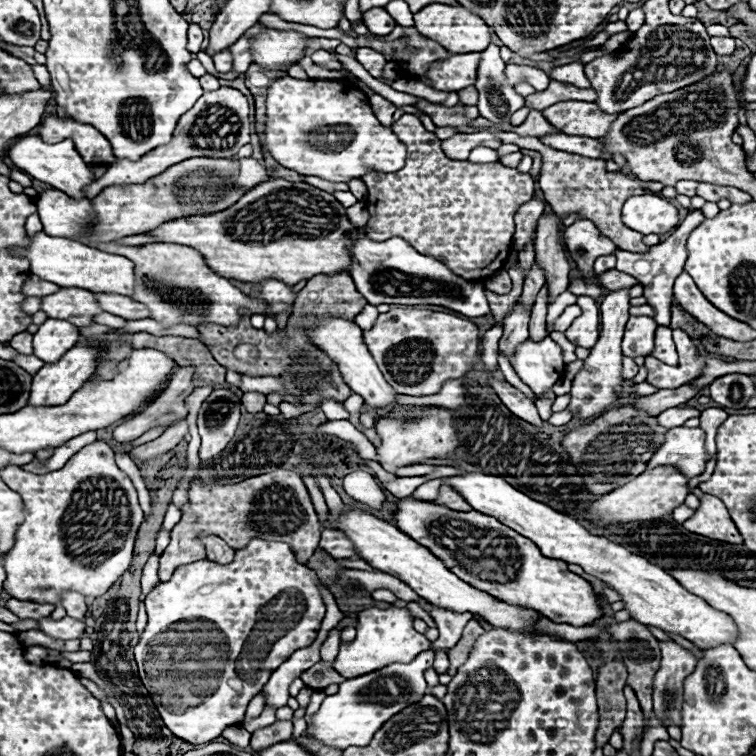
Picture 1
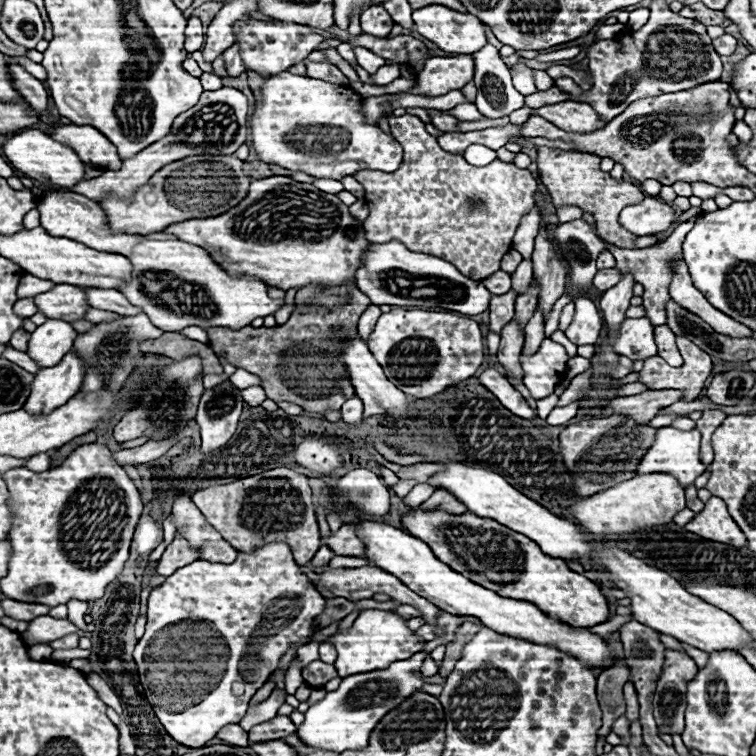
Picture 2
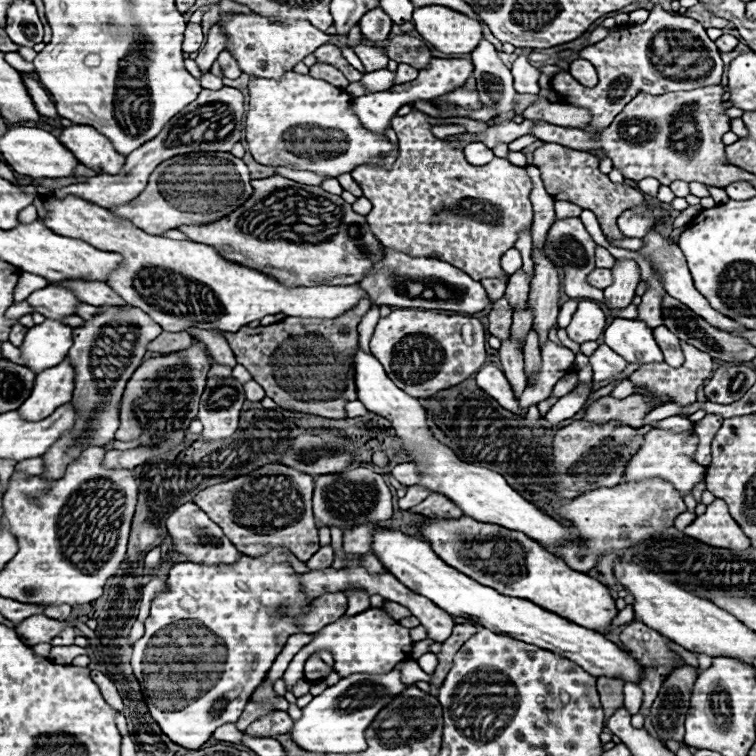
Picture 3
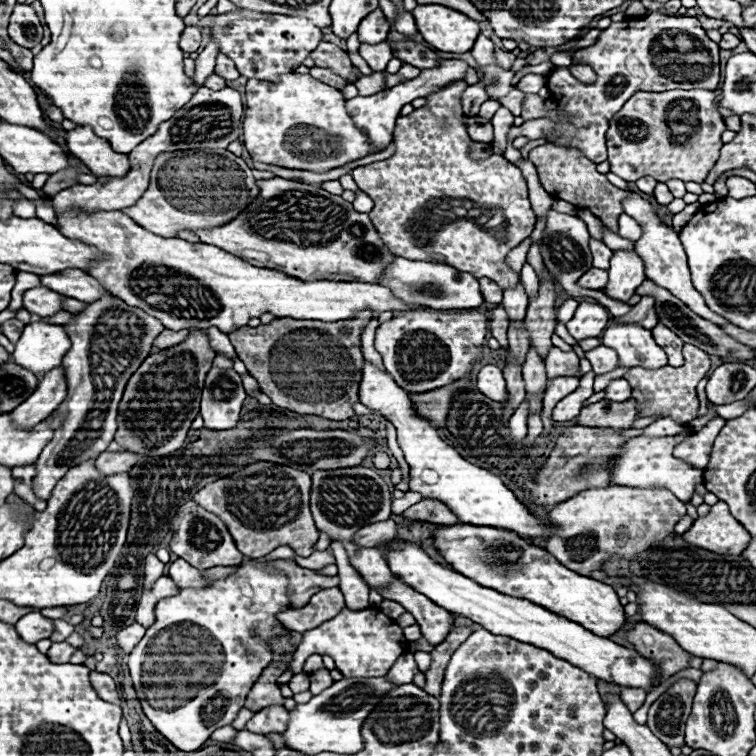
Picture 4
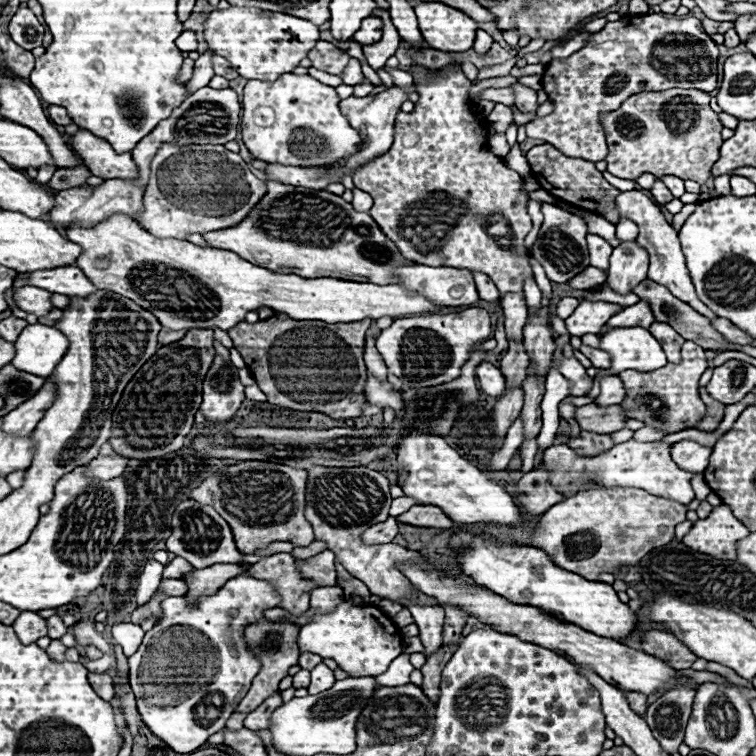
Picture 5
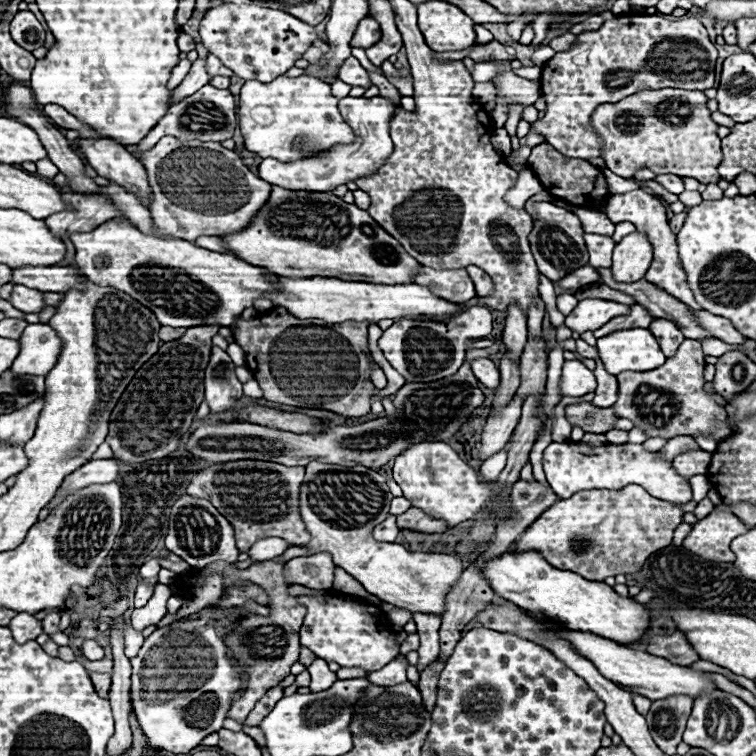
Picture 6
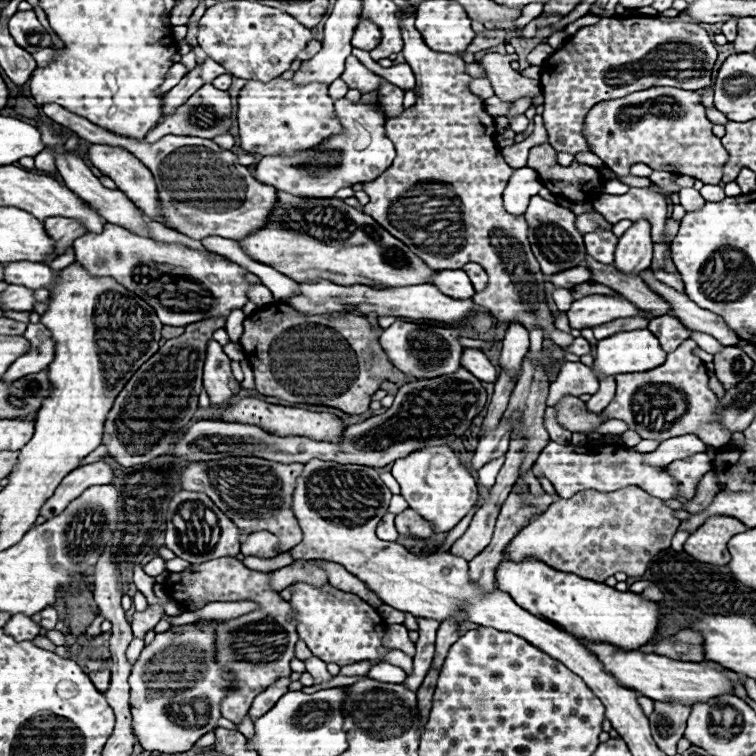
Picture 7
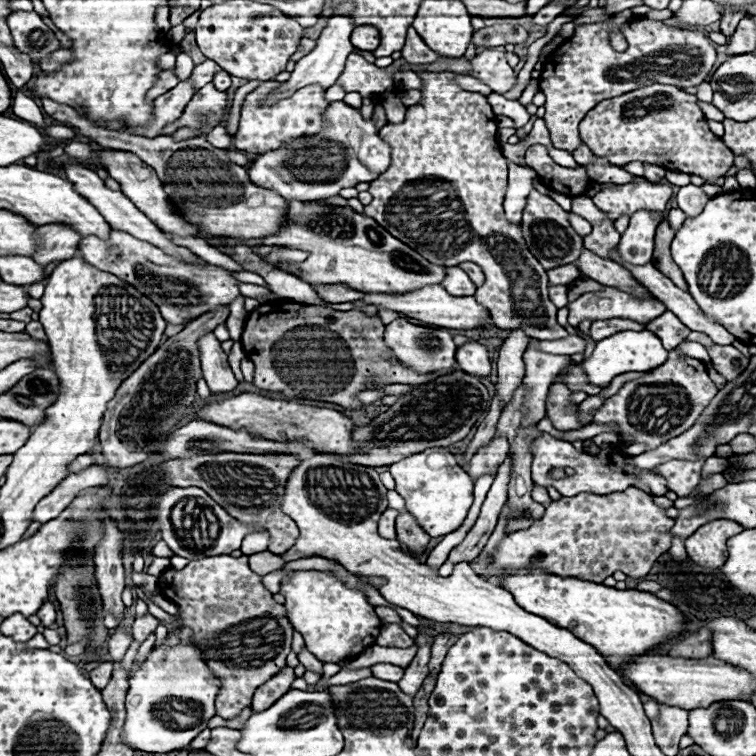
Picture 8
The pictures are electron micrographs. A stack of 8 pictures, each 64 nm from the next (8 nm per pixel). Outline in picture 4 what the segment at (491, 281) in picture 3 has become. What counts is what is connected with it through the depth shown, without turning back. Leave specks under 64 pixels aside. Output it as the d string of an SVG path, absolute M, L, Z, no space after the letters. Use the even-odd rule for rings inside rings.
M480 278L480 290L486 302L490 304L500 304L502 302L502 288L498 288L496 282L490 282L490 278Z

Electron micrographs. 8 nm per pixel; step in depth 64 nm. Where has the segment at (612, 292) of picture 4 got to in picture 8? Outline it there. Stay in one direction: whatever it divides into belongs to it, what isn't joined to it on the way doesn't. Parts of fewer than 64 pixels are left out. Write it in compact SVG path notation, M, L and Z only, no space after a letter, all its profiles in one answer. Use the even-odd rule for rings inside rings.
M640 210L630 218L630 226L622 234L622 240L618 244L618 252L622 254L622 262L646 264L652 260L654 232L656 232L658 222L660 220L654 218L646 210Z

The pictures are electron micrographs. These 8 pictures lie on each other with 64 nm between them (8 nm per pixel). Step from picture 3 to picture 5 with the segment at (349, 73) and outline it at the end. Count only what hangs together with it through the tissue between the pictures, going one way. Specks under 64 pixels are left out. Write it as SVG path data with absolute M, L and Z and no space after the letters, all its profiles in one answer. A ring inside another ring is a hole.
M320 40L314 50L310 50L308 58L312 60L312 66L314 68L320 68L320 70L326 70L326 72L332 72L336 76L342 74L342 70L346 68L346 62L350 60L350 56L342 50L338 50L334 44L330 42L324 42Z

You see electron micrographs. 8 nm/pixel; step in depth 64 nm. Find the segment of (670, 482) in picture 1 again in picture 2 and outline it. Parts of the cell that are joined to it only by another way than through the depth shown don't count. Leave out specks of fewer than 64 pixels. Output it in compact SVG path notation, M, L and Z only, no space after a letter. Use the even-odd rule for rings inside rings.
M640 474L632 480L620 482L614 488L592 494L572 506L572 516L592 534L598 542L612 542L622 538L620 534L632 534L644 526L662 526L672 522L678 510L686 508L684 488L670 474Z

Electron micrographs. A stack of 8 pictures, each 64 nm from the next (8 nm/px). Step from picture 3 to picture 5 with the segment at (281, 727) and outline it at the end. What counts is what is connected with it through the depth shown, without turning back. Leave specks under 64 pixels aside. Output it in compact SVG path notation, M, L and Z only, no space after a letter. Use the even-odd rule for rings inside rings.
M274 694L274 696L270 696L262 706L258 706L254 712L250 712L248 716L246 716L246 720L244 720L244 726L248 728L248 730L266 730L266 728L270 728L270 718L272 718L272 712L278 708L282 704L282 698L280 698L280 694Z

